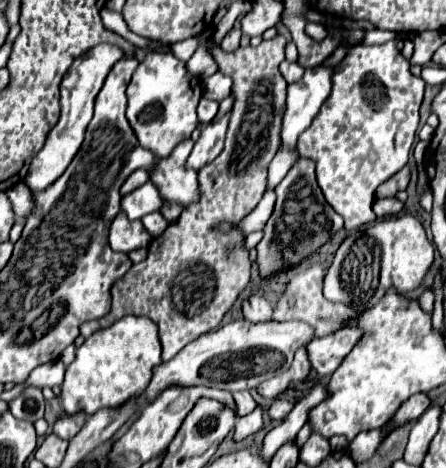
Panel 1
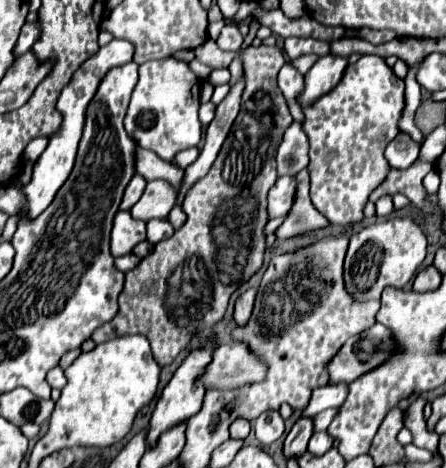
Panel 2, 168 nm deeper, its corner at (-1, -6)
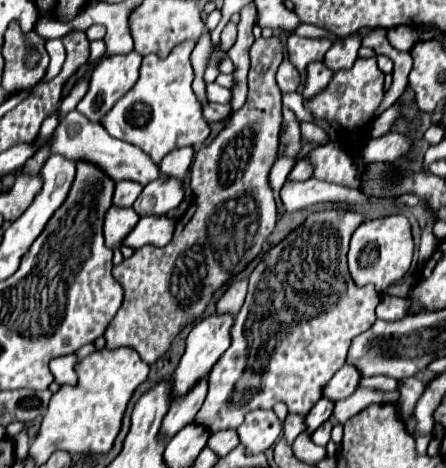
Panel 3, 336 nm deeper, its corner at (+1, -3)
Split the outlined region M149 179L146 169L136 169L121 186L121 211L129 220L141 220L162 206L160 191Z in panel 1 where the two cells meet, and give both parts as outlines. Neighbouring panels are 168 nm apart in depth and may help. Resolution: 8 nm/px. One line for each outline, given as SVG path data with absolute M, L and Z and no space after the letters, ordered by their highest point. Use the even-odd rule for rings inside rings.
M136 169L132 174L130 174L130 177L127 177L124 184L122 184L120 189L121 197L126 196L126 194L133 192L136 188L146 184L149 179L150 175L146 169Z
M148 180L146 184L121 197L121 211L129 220L141 220L144 216L160 210L162 206L160 191Z

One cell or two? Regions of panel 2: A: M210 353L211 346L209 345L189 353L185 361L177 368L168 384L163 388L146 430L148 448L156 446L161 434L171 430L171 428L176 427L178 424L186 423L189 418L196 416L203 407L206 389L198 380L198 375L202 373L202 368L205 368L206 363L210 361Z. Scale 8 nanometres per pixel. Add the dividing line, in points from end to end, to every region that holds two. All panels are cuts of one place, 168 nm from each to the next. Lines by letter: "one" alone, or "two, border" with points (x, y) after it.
A: one

